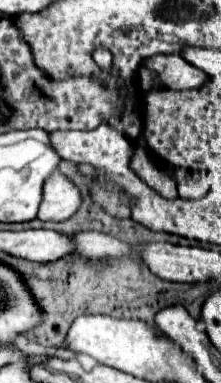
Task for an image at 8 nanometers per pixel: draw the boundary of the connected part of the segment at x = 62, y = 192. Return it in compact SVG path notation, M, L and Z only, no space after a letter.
M54 172L48 176L44 184L44 198L38 210L38 218L50 222L62 222L74 216L80 204L82 204L82 196L78 186L62 172Z

